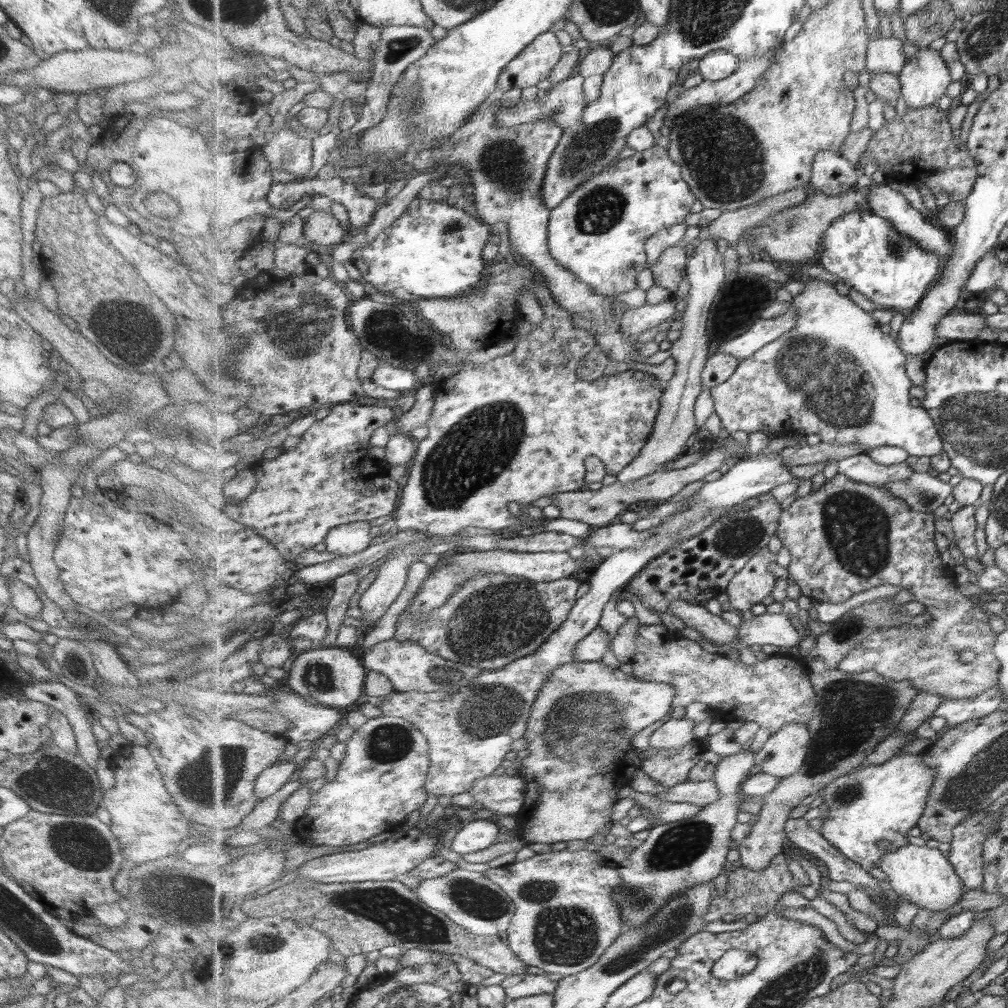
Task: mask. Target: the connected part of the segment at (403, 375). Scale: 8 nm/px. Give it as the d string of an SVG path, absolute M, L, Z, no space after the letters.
M383 362L371 377L371 381L387 390L398 391L401 394L414 393L420 387L415 370L393 366Z

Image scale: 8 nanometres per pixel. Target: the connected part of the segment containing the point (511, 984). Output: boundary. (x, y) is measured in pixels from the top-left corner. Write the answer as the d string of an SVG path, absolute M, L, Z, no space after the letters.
M518 974L507 976L501 985L504 986L509 998L520 999L528 996L543 994L555 994L560 984L559 981L551 980L547 976L535 974Z

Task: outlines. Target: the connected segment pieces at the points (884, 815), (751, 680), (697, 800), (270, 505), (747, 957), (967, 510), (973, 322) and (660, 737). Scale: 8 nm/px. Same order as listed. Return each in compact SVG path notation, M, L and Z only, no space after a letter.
M928 747L915 754L898 753L880 765L834 780L822 791L830 813L823 821L821 835L864 870L879 869L879 861L887 855L884 847L895 850L907 846L909 830L924 816L936 775L936 768L924 763L927 751Z
M638 634L636 636L637 648L632 658L632 675L641 680L656 683L669 683L676 688L675 706L689 706L696 702L708 704L711 708L719 708L719 712L733 714L737 720L753 721L759 724L759 732L751 744L749 750L755 754L763 748L763 744L774 734L777 734L784 726L790 724L809 724L813 718L818 703L817 691L810 679L810 670L798 657L784 654L767 656L763 661L757 661L754 665L743 664L740 659L732 660L718 652L709 653L704 643L695 640L683 639L676 636L670 637L661 646L653 646L650 640Z
M687 780L685 783L671 787L669 791L654 797L657 800L663 800L663 802L683 802L695 804L697 807L707 807L721 799L714 780L704 780L703 782Z
M338 403L337 406L334 406L329 414L321 420L316 420L309 429L307 429L301 436L301 440L297 446L293 449L285 450L282 454L272 460L262 460L256 464L256 477L258 480L258 487L253 494L250 494L243 502L239 504L233 503L221 503L221 506L216 502L216 510L221 508L220 515L226 515L248 528L254 528L261 536L264 536L268 539L273 545L279 549L279 552L284 556L285 559L295 563L296 558L298 558L298 554L302 554L306 550L311 550L313 546L317 546L317 544L321 544L321 542L325 543L326 536L329 534L329 531L340 524L347 524L350 522L357 521L369 521L373 520L373 518L381 518L381 516L394 516L397 504L399 502L399 484L397 481L390 476L388 473L387 467L385 467L382 462L377 461L377 459L371 456L371 448L374 448L371 445L371 435L378 428L384 427L387 422L391 422L391 420L396 420L396 418L403 413L401 409L393 409L387 406L377 406L372 404L369 406L368 404L356 404L356 403Z
M732 948L713 965L712 975L721 980L733 981L753 972L757 965L758 958L751 951Z
M976 505L961 507L951 517L951 522L956 532L957 547L965 557L975 558L979 554L975 546L975 530L977 522L975 521Z
M959 311L951 312L937 325L937 338L953 341L979 340L985 331L983 314L970 314Z
M687 717L670 718L649 737L649 746L657 749L683 748L695 738L695 726L698 722Z

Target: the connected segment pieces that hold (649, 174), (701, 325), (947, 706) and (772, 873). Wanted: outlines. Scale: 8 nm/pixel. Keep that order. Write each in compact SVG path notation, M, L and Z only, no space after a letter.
M655 145L653 148L649 148L649 150L644 150L643 152L635 151L631 157L618 160L615 165L610 166L610 168L604 170L601 174L596 174L591 180L588 180L588 182L584 182L569 198L566 198L563 203L550 212L548 226L549 250L554 256L554 259L561 264L561 266L568 267L577 277L577 280L588 284L597 294L615 296L616 294L629 292L629 290L635 290L635 288L638 288L638 274L649 268L648 252L646 251L645 243L651 236L657 234L657 232L664 228L685 224L685 216L691 212L693 202L697 199L690 184L682 175L682 166L676 160L673 160L668 148Z
M710 238L705 242L696 242L697 247L688 259L686 274L690 290L685 298L687 308L682 317L681 338L673 342L670 348L670 357L675 359L675 373L664 388L664 396L660 399L660 411L648 444L645 444L645 448L641 450L637 460L633 460L633 464L629 464L629 467L617 475L617 481L623 484L647 478L650 474L664 470L665 465L671 464L692 447L693 434L699 429L696 423L695 407L697 399L704 389L702 387L702 373L712 354L709 350L707 322L709 322L709 312L711 312L713 300L724 287L730 272L723 265L725 256L717 250L717 239Z
M999 683L997 686L990 688L981 696L976 698L966 698L965 700L944 700L934 716L941 716L946 719L950 728L958 727L960 724L985 718L1005 707L1005 696Z
M777 856L765 871L751 871L735 865L727 880L726 891L716 895L710 904L709 920L721 920L725 914L755 914L757 918L765 918L780 903L781 897L798 884L787 865L783 856Z

